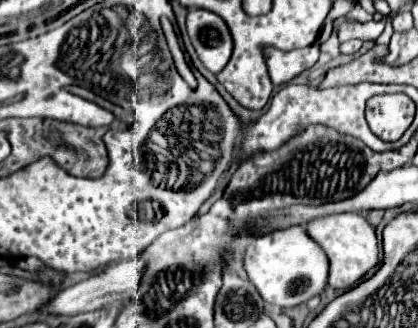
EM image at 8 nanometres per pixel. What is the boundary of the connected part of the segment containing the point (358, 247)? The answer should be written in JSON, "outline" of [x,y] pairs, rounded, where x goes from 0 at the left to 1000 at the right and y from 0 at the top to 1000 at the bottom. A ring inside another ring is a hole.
{"outline":[[[789,652],[761,671],[742,671],[732,707],[756,738],[766,738],[789,793],[785,866],[799,884],[842,884],[861,848],[871,848],[895,811],[909,805],[909,750],[900,707],[866,652]]]}

